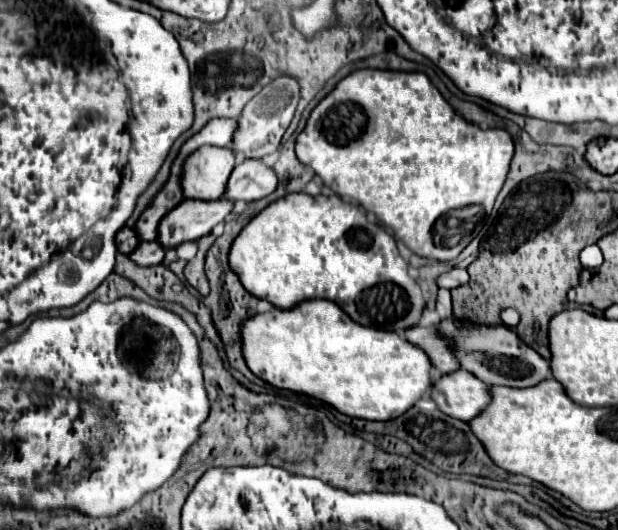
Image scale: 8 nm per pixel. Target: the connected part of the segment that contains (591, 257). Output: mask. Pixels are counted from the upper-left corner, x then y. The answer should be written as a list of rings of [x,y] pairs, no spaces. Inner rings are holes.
[[[588,245],[580,253],[580,261],[582,261],[582,267],[586,267],[586,269],[600,267],[602,265],[602,251],[598,249],[598,245]]]

